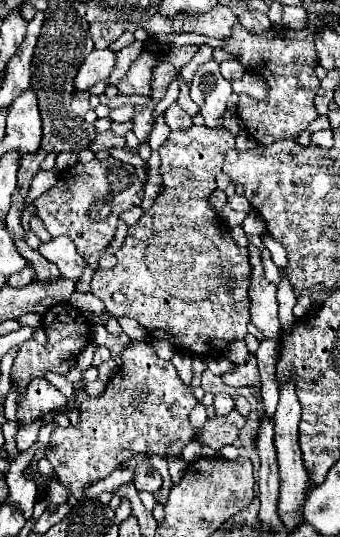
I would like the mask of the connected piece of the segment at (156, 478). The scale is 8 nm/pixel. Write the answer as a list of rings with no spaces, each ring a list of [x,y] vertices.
[[[140,465],[140,467],[136,467],[134,485],[136,485],[136,489],[144,489],[144,491],[152,493],[162,487],[162,477],[152,465]]]

